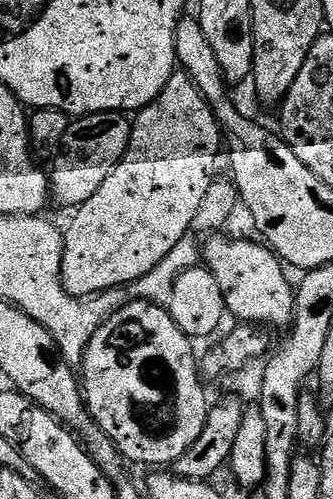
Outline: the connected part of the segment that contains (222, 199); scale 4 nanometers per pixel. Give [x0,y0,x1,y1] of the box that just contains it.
[132,174,241,305]

